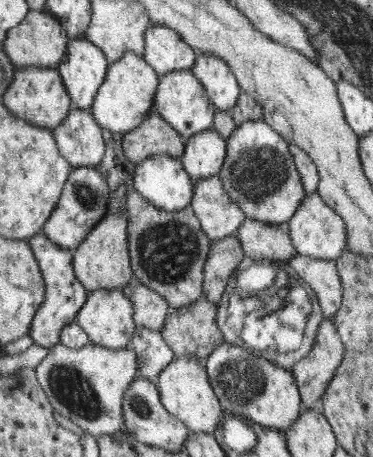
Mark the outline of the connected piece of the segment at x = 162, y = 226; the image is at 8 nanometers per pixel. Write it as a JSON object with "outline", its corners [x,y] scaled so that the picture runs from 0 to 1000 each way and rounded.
{"outline":[[[365,416],[338,438],[349,497],[351,575],[378,621],[437,646],[461,676],[523,663],[547,648],[550,582],[571,525],[509,451],[480,464],[448,464],[410,449]]]}

